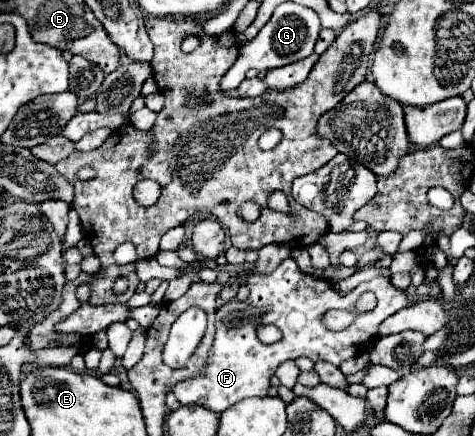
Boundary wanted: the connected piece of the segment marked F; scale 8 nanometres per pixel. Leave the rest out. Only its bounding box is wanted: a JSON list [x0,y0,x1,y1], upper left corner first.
[174,257,410,413]

